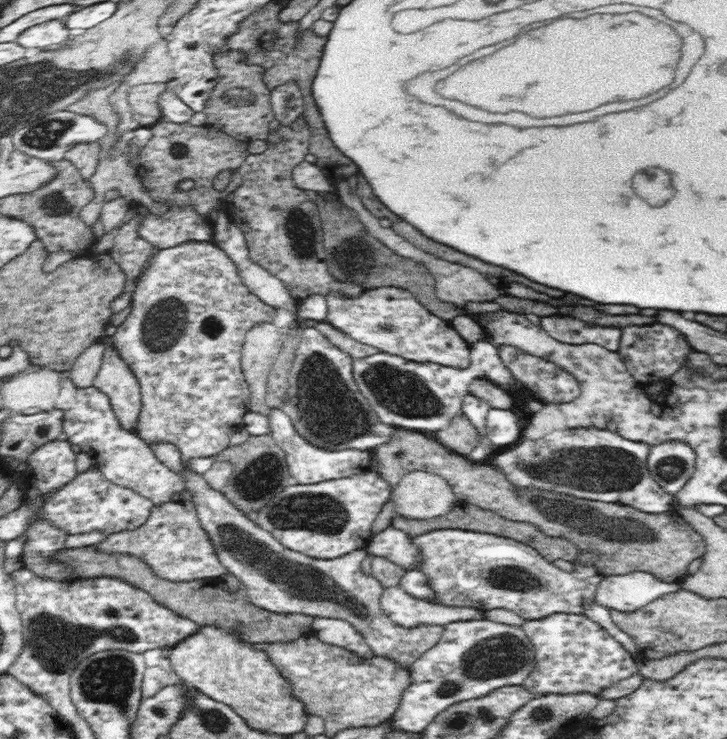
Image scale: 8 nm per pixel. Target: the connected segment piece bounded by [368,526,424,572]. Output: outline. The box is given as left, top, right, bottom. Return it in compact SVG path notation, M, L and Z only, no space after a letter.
M386 528L380 534L372 536L372 542L368 544L370 554L388 558L390 562L402 566L406 572L418 570L424 554L422 550L414 544L414 538L410 538L406 532L396 530L396 528Z

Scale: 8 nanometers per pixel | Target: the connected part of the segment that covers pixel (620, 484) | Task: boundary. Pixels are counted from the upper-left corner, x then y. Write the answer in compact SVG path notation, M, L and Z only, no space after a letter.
M582 428L552 432L540 440L520 440L518 444L500 450L486 464L500 470L518 492L530 488L558 492L592 502L608 502L632 506L644 514L662 514L674 510L676 498L668 494L648 470L650 444L632 442L614 432L614 428Z

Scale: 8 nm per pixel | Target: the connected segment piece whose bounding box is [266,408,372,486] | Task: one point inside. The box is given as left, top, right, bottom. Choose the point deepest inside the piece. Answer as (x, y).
(308, 464)

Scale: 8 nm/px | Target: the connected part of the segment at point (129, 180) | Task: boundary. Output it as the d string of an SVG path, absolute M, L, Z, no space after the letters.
M102 152L100 154L100 162L98 168L94 172L94 176L90 176L90 180L94 182L94 194L96 198L86 206L86 216L82 218L82 222L86 222L86 226L94 228L102 216L102 210L106 206L106 194L110 190L120 190L120 198L128 200L132 206L146 206L152 214L166 214L166 210L170 210L168 206L154 202L150 198L150 194L146 192L142 178L138 176L136 168L132 166L130 158L120 154L114 154L114 160L106 160L108 154Z

